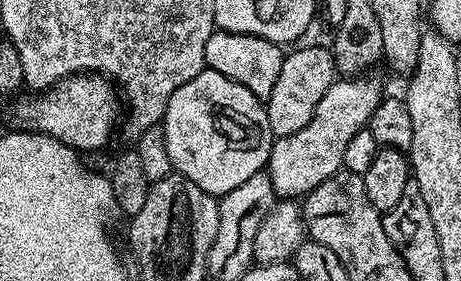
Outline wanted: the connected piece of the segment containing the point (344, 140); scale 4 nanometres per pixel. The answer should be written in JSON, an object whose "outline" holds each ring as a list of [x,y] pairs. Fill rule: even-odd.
{"outline":[[[360,74],[354,78],[339,78],[325,90],[325,98],[317,102],[309,126],[297,130],[297,134],[278,137],[272,143],[267,159],[266,173],[273,182],[273,190],[279,198],[302,198],[321,186],[325,178],[343,168],[345,150],[353,134],[366,128],[373,110],[382,102],[385,89],[375,74]]]}

